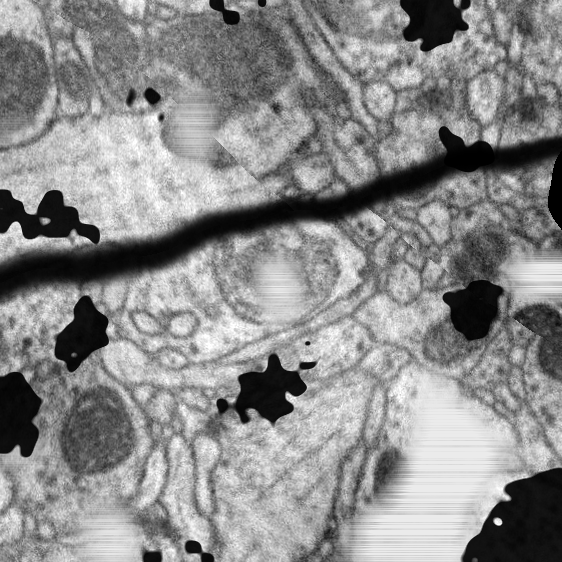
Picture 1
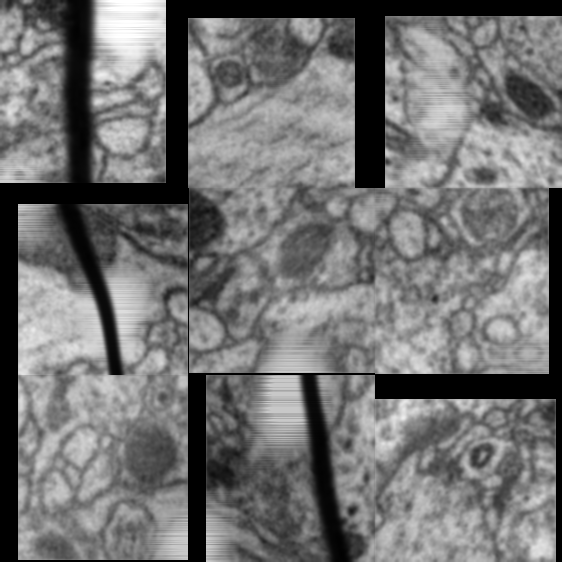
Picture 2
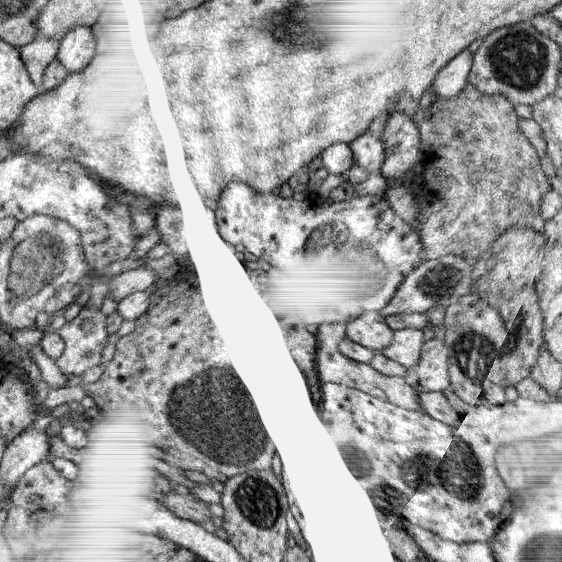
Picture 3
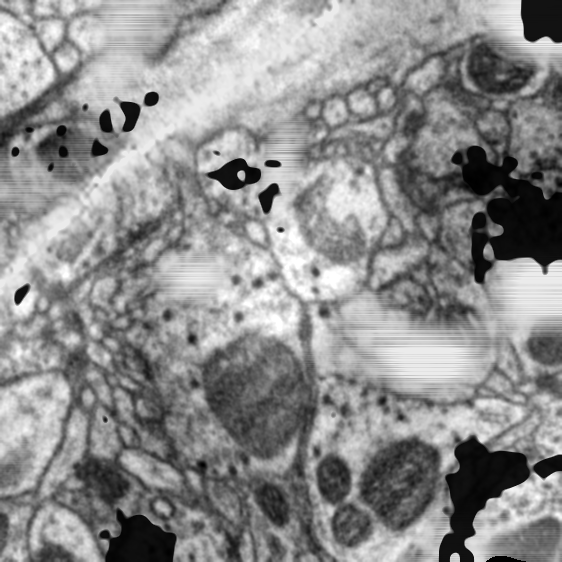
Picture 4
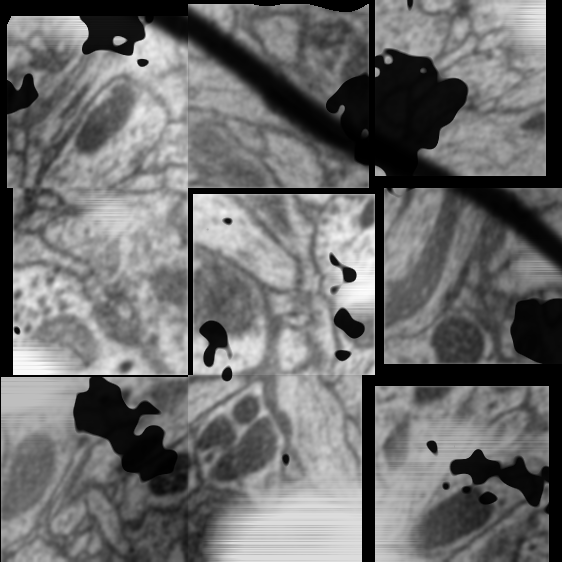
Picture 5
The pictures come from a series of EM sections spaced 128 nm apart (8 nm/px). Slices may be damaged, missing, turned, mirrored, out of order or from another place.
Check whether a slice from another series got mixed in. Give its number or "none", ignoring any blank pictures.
5

